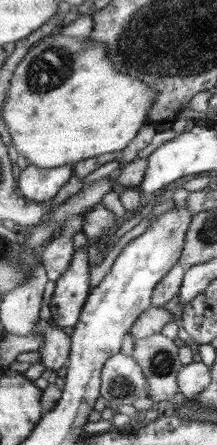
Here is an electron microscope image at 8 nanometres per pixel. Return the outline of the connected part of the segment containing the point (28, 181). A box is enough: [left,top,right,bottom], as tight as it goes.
[19,163,73,201]

